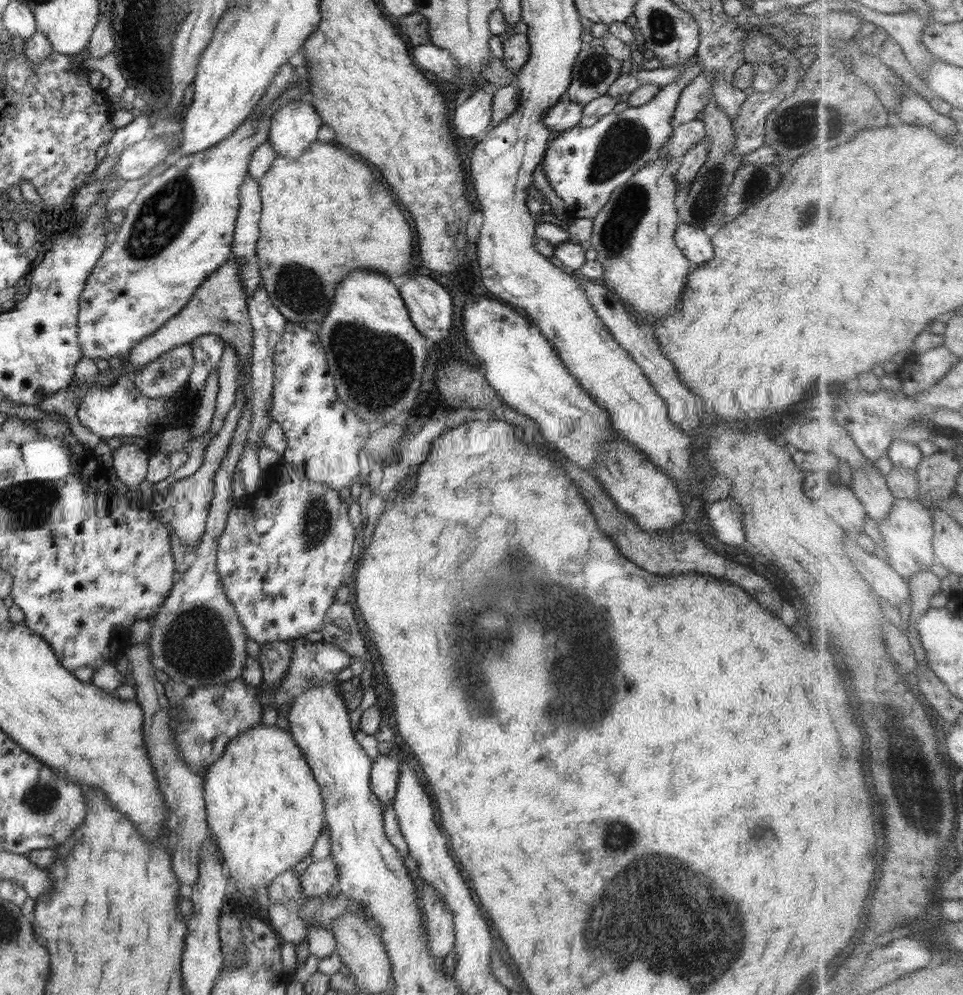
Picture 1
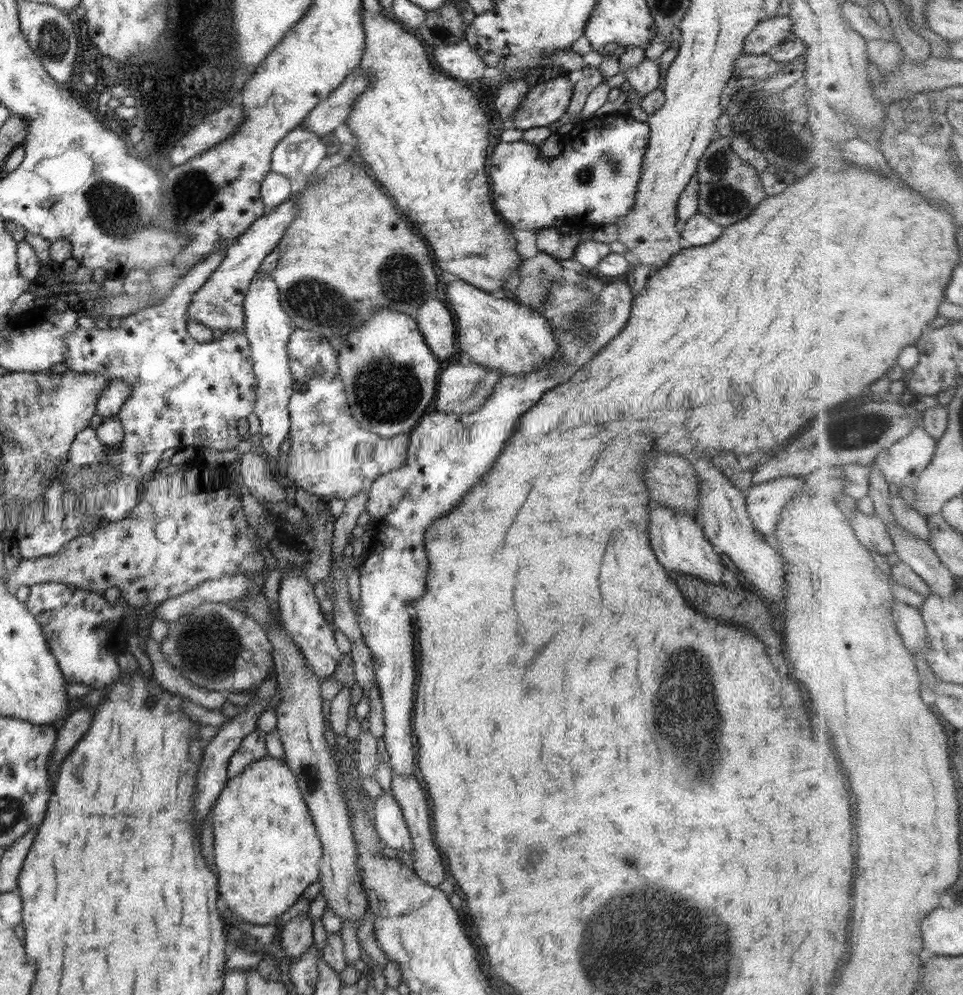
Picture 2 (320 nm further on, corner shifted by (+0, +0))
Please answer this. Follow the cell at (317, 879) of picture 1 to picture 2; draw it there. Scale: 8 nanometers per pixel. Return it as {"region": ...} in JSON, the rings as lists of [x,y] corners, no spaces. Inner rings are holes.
{"region":[[[309,912],[297,916],[294,920],[283,924],[281,947],[289,958],[299,959],[309,947],[312,947],[312,919]]]}

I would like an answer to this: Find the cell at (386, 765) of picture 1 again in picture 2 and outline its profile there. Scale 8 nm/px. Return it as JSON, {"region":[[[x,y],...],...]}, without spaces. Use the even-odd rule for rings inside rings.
{"region":[[[391,791],[383,792],[378,798],[373,799],[373,827],[384,846],[398,850],[399,855],[396,858],[410,866],[413,858],[413,841],[401,808],[390,793]]]}

